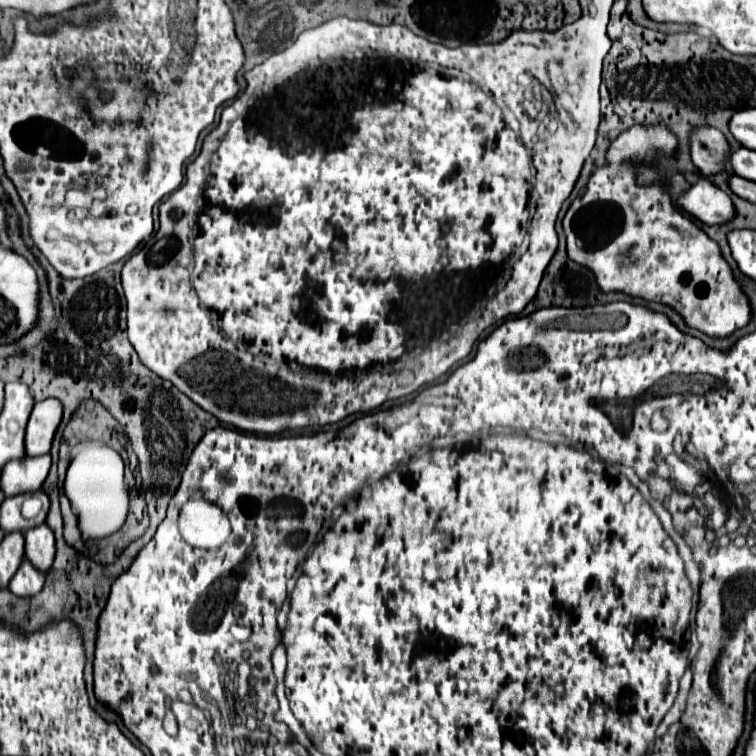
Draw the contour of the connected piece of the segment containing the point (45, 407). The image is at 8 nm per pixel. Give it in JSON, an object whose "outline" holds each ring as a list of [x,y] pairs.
{"outline":[[[45,399],[41,403],[35,403],[27,423],[27,435],[25,435],[27,455],[35,457],[51,451],[51,443],[61,423],[61,417],[63,417],[61,401]]]}

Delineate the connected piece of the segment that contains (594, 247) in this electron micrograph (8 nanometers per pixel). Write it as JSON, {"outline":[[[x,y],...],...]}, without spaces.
{"outline":[[[633,125],[625,129],[607,149],[605,165],[597,167],[585,189],[569,205],[563,217],[563,231],[567,237],[569,259],[593,271],[599,291],[621,291],[629,297],[641,297],[643,301],[655,301],[671,307],[681,315],[689,329],[697,329],[713,339],[725,339],[751,321],[749,297],[743,293],[733,277],[729,263],[723,259],[719,245],[707,237],[707,233],[683,217],[671,201],[671,193],[665,189],[667,181],[653,181],[651,185],[639,185],[639,169],[653,167],[657,157],[677,157],[677,135],[661,125]]]}

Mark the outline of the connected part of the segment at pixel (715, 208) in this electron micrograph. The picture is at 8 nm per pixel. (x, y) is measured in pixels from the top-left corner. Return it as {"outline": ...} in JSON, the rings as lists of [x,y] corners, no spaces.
{"outline":[[[705,177],[679,197],[679,205],[705,225],[723,225],[737,215],[731,197]]]}

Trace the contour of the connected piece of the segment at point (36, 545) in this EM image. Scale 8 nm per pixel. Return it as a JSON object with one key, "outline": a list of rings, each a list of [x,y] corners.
{"outline":[[[47,525],[25,531],[25,557],[35,569],[47,573],[55,559],[55,539]]]}

